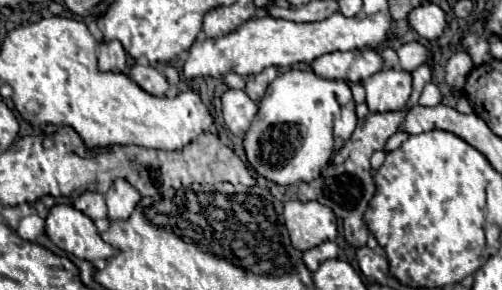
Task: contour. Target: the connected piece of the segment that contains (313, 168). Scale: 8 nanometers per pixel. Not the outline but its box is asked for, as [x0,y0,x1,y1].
[243,69,355,185]

